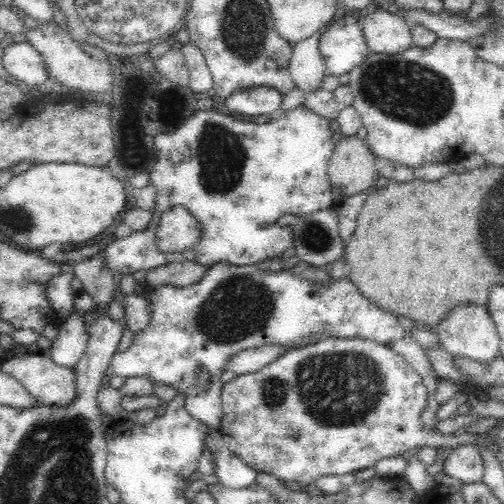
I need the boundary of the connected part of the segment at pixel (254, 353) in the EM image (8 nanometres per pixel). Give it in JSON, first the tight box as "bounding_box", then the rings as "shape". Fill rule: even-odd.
{"bounding_box":[222,345,288,375],"shape":[[[262,345],[248,350],[242,350],[232,355],[222,366],[222,370],[230,371],[235,375],[256,372],[266,364],[270,364],[274,358],[284,354],[288,347],[280,345]]]}

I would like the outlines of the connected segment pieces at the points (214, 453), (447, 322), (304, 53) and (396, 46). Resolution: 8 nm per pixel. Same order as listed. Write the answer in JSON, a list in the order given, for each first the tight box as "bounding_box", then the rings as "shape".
[{"bounding_box":[202,430,257,489],"shape":[[[210,430],[202,445],[203,451],[207,451],[212,456],[212,474],[224,486],[237,489],[255,483],[257,472],[228,448],[219,431]]]},{"bounding_box":[431,304,500,363],"shape":[[[476,304],[457,306],[431,330],[437,333],[440,346],[444,347],[454,359],[467,358],[487,363],[492,362],[499,355],[500,339],[486,306]]]},{"bounding_box":[289,34,328,93],"shape":[[[313,34],[291,47],[289,71],[295,87],[305,93],[322,88],[323,78],[328,74],[319,49],[320,35]]]},{"bounding_box":[362,12,413,54],"shape":[[[372,12],[362,20],[362,32],[369,53],[396,54],[413,45],[408,23],[392,12]]]}]

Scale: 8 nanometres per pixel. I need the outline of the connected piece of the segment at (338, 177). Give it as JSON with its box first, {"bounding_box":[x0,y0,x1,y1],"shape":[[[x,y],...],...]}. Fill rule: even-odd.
{"bounding_box":[327,135,376,198],"shape":[[[340,135],[336,137],[327,174],[333,187],[341,192],[343,198],[362,194],[376,184],[375,157],[364,140],[356,135]]]}

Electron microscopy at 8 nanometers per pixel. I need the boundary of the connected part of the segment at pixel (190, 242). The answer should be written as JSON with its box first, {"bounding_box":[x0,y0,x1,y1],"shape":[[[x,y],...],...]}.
{"bounding_box":[154,205,204,253],"shape":[[[176,205],[161,215],[154,242],[161,253],[183,253],[195,249],[202,238],[204,229],[198,219],[185,206]]]}

